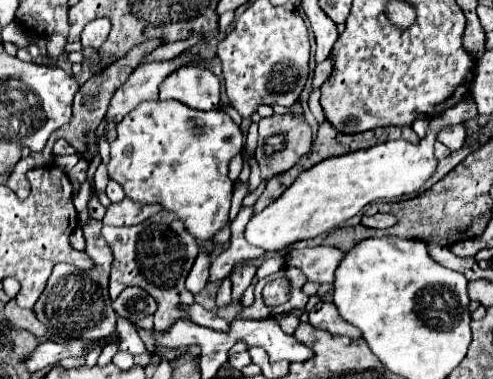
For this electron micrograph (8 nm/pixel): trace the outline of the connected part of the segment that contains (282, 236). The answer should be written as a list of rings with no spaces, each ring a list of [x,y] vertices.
[[[469,93],[469,99],[465,99],[461,107],[453,107],[453,111],[447,111],[441,115],[441,119],[429,121],[427,135],[419,145],[413,145],[405,139],[395,139],[373,145],[365,151],[323,159],[309,171],[303,171],[281,197],[265,207],[265,211],[251,217],[243,233],[245,241],[265,251],[283,251],[291,243],[329,233],[345,219],[357,215],[367,203],[391,201],[405,193],[415,193],[435,171],[437,159],[433,155],[433,143],[437,139],[437,131],[441,131],[441,127],[449,127],[449,123],[465,123],[475,117],[477,103]]]

